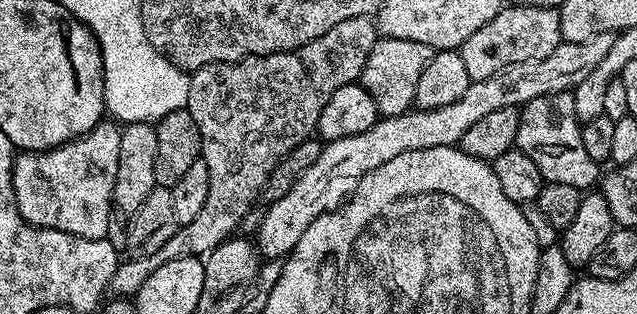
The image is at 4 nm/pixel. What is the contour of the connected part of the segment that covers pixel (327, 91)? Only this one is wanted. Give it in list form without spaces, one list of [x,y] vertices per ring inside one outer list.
[[[372,16],[343,19],[343,23],[335,23],[327,35],[319,35],[319,39],[308,41],[303,47],[289,53],[245,57],[241,61],[216,61],[202,69],[192,70],[185,90],[185,108],[191,119],[195,119],[195,127],[199,127],[200,160],[207,163],[207,175],[211,175],[207,199],[199,215],[195,215],[191,223],[177,228],[171,239],[167,239],[154,254],[137,255],[134,261],[122,260],[118,263],[115,275],[111,275],[108,292],[113,297],[136,298],[139,287],[143,287],[147,278],[163,267],[163,263],[180,257],[204,258],[212,249],[234,236],[240,230],[243,215],[250,213],[262,200],[265,184],[269,182],[275,167],[291,150],[299,147],[299,143],[314,136],[319,115],[323,107],[327,107],[327,99],[331,99],[339,87],[360,82],[367,55],[371,55],[371,47],[375,47],[378,36],[377,23]]]

